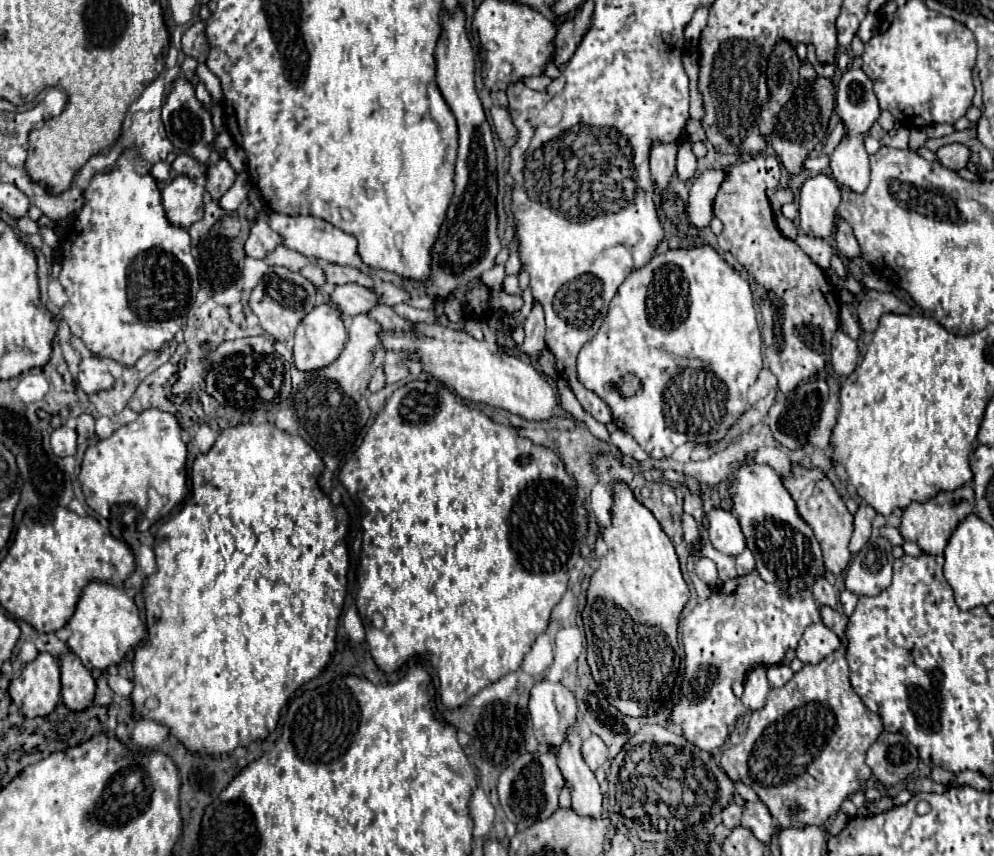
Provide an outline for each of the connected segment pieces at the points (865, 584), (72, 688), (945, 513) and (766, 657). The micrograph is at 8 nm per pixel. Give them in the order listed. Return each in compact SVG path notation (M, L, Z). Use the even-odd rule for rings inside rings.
M872 536L846 570L846 590L856 596L876 596L892 582L892 542Z
M66 652L60 660L60 674L62 674L62 702L70 710L84 710L92 704L96 684L86 670L86 666L76 658L76 654Z
M970 484L960 486L952 492L940 492L936 498L928 502L912 502L904 508L900 534L908 542L916 542L922 552L926 554L942 554L944 546L952 534L952 530L958 526L960 520L964 520L970 512L974 512L974 490Z
M756 568L744 576L726 580L716 592L710 594L710 598L700 600L696 608L682 620L682 644L686 652L686 668L684 682L678 692L678 702L670 712L670 724L680 726L682 736L692 746L706 750L708 754L718 752L732 734L732 730L736 728L736 722L748 712L740 698L734 696L732 684L736 680L744 680L754 666L780 664L784 660L786 650L788 648L794 650L798 646L802 632L812 622L820 622L820 612L810 590L784 594L776 584L764 582Z

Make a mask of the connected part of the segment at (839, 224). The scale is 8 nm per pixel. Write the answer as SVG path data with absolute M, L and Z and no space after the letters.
M838 218L836 220L836 246L838 246L838 252L846 258L856 258L860 256L860 246L852 234L852 228L848 222L844 222L844 218Z

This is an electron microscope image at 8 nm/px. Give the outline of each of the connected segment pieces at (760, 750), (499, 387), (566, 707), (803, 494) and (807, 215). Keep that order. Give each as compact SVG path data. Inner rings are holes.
M842 644L836 652L818 664L806 664L794 678L768 694L766 706L752 712L746 736L740 744L730 746L720 756L720 768L736 782L748 784L758 798L768 806L778 826L822 826L832 814L840 810L840 804L860 790L872 776L864 756L872 742L882 734L880 716L868 710L860 696L850 686L850 670L846 662L846 646Z
M499 312L485 321L485 338L476 340L464 330L450 330L440 324L412 322L410 330L380 332L380 344L386 352L406 352L410 358L418 358L424 364L424 372L434 380L452 388L460 398L472 402L486 402L498 409L510 410L526 420L548 420L558 404L556 388L532 366L516 356L506 354L497 344ZM499 316L499 317L498 317Z
M540 680L530 690L528 712L534 724L534 734L540 744L560 746L568 726L578 722L578 706L574 694L550 680Z
M792 464L792 472L782 478L786 490L790 492L792 500L796 502L796 510L802 516L802 520L812 528L816 540L820 542L824 564L832 574L844 572L844 568L850 562L850 550L848 542L852 536L852 514L848 512L844 500L832 486L832 482L826 478L826 474L820 468L804 468L802 464Z
M828 174L810 176L800 190L800 228L818 238L826 238L834 230L836 208L840 204L840 188Z

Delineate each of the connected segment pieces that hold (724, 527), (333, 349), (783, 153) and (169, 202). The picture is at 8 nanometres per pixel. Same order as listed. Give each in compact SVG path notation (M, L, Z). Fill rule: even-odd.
M712 508L706 514L706 518L708 518L708 538L718 552L736 556L746 548L744 534L732 510Z
M328 304L316 306L312 312L308 312L300 326L296 328L296 338L294 338L294 366L302 372L308 370L320 370L324 366L330 366L342 352L346 344L346 328L344 322L340 320L340 314L336 308Z
M816 76L816 80L800 80L796 86L788 106L780 110L778 122L770 134L770 144L776 150L776 156L786 166L788 174L798 174L802 170L808 152L824 140L828 130L828 120L834 110L834 84L824 76Z
M178 174L162 190L162 202L166 216L172 224L188 228L204 216L204 186L186 174Z

